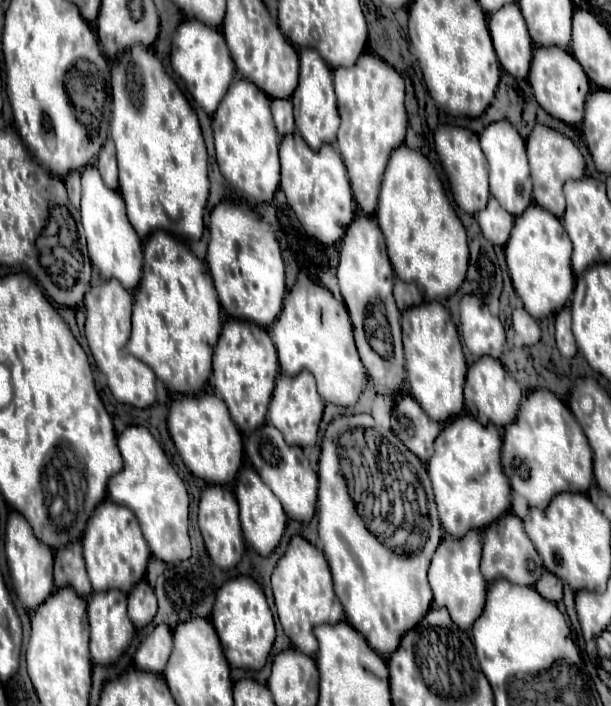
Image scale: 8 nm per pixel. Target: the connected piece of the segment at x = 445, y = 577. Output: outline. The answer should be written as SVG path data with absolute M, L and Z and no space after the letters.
M468 532L464 540L452 540L450 536L446 536L440 542L428 570L428 580L434 592L432 608L446 608L452 622L462 630L472 628L472 624L482 616L486 604L486 580L480 572L480 556L482 556L480 532Z

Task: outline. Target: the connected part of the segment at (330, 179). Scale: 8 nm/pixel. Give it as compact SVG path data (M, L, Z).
M292 134L284 136L280 142L280 164L280 188L286 194L286 202L294 210L306 234L322 246L338 244L358 210L352 188L348 184L348 172L344 168L344 162L340 160L338 150L326 144L324 148L320 148L320 152L312 152L308 144L300 140L300 134Z

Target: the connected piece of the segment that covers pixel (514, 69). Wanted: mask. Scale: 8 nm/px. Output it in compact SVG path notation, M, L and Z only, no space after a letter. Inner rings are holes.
M516 2L506 4L504 8L500 8L498 12L494 12L490 16L490 36L494 42L494 50L496 56L502 64L502 68L512 74L514 78L526 78L528 70L530 70L530 60L532 60L532 40L528 40L528 28L524 24L524 18L520 16L520 8Z

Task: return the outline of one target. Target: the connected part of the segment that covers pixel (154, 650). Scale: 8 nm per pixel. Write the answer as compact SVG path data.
M158 624L136 650L134 664L144 672L162 674L170 652L172 652L172 630L166 624Z

